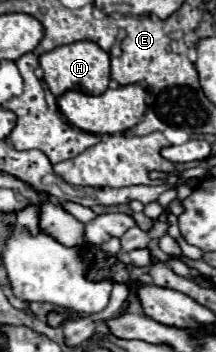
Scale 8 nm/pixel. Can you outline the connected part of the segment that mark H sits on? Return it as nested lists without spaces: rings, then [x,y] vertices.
[[[76,41],[56,47],[40,57],[40,67],[44,71],[44,81],[48,83],[48,89],[56,97],[70,89],[82,91],[86,95],[100,95],[108,89],[110,83],[110,55],[92,41]]]

